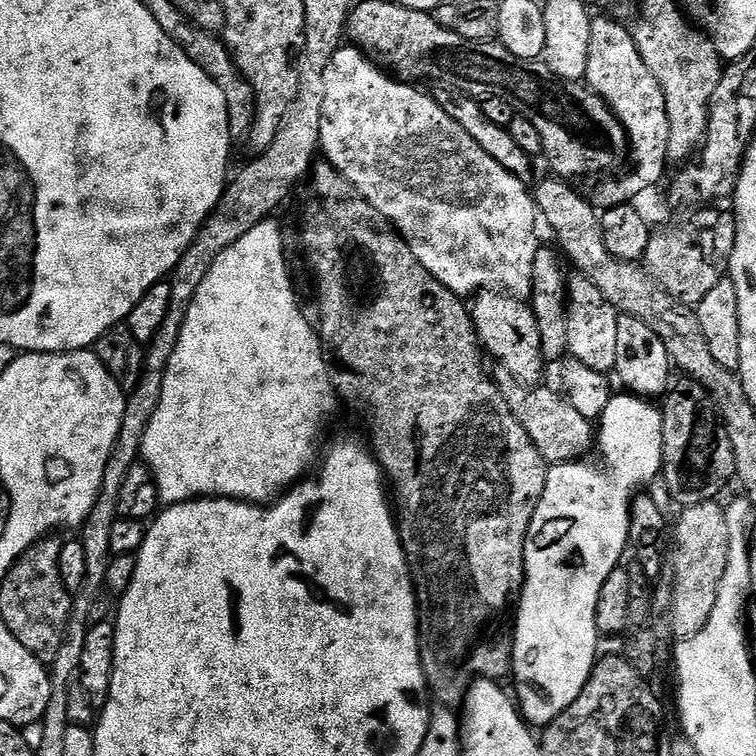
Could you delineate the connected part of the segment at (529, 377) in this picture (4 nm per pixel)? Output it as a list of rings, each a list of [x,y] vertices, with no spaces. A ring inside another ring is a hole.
[[[495,290],[477,292],[470,304],[472,325],[476,327],[476,338],[481,349],[493,356],[495,363],[506,368],[518,382],[525,386],[536,386],[544,376],[546,361],[540,349],[538,324],[531,307],[523,299]]]

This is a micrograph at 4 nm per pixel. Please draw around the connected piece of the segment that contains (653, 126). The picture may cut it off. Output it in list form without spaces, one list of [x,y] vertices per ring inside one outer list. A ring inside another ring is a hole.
[[[600,18],[593,19],[590,26],[590,58],[586,62],[584,80],[587,87],[608,104],[608,109],[628,133],[630,164],[632,160],[632,172],[617,180],[604,178],[599,181],[601,184],[597,186],[596,193],[590,196],[591,203],[600,210],[632,204],[635,196],[642,195],[663,178],[664,167],[670,164],[670,118],[666,118],[666,98],[662,94],[662,86],[658,86],[658,78],[654,78],[646,62],[642,62],[642,54],[638,54],[629,29]]]

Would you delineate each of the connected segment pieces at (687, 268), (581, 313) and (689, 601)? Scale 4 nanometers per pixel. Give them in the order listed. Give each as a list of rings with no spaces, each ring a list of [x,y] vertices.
[[[708,206],[693,211],[689,215],[692,217],[681,224],[672,224],[669,228],[657,227],[646,246],[642,261],[648,275],[658,282],[658,286],[662,286],[662,290],[666,290],[666,294],[689,306],[695,306],[707,292],[718,286],[728,270],[728,259],[732,253],[730,220],[714,209]]]
[[[579,274],[569,275],[566,280],[566,287],[568,290],[568,321],[566,322],[568,356],[594,371],[603,374],[611,373],[618,362],[618,322],[620,316],[616,308],[610,306],[610,302],[606,302],[606,298],[602,298],[598,286],[594,286],[594,282],[590,282],[584,276]]]
[[[707,500],[701,504],[695,504],[681,511],[680,521],[674,524],[674,544],[676,540],[676,549],[671,549],[670,565],[673,568],[673,606],[672,606],[672,634],[677,641],[689,640],[694,634],[698,634],[698,630],[702,630],[702,626],[706,626],[706,622],[710,622],[710,613],[714,611],[714,602],[718,602],[718,582],[722,582],[722,574],[726,574],[726,558],[730,554],[730,530],[726,526],[726,514],[724,508],[719,505],[716,500]]]

